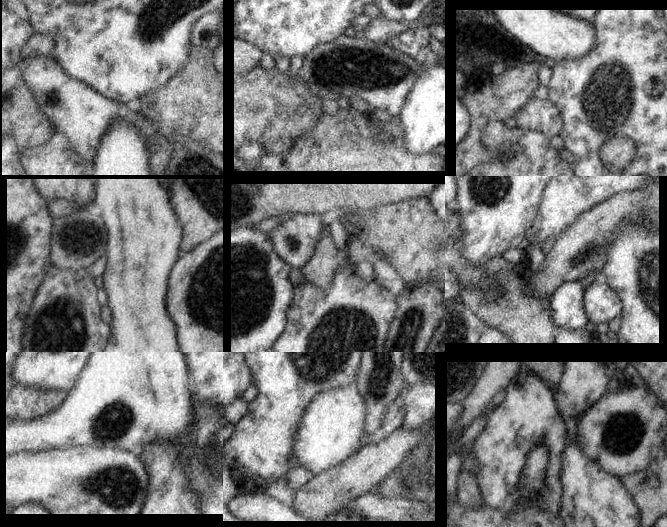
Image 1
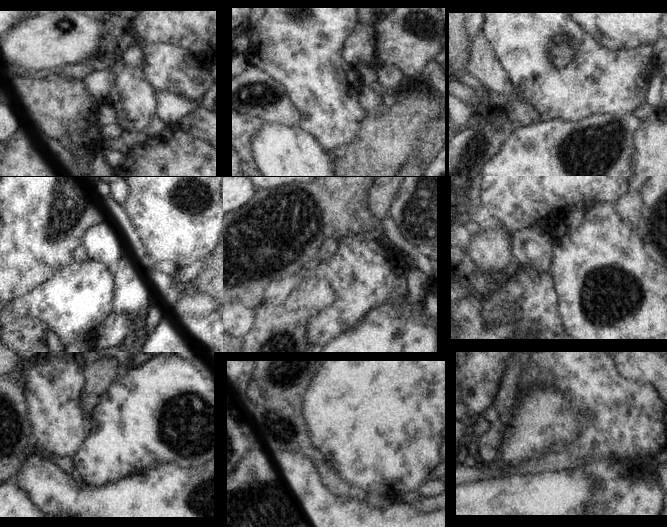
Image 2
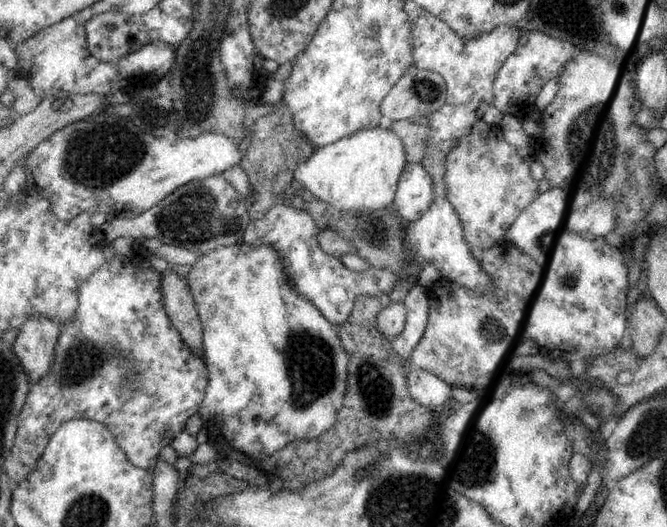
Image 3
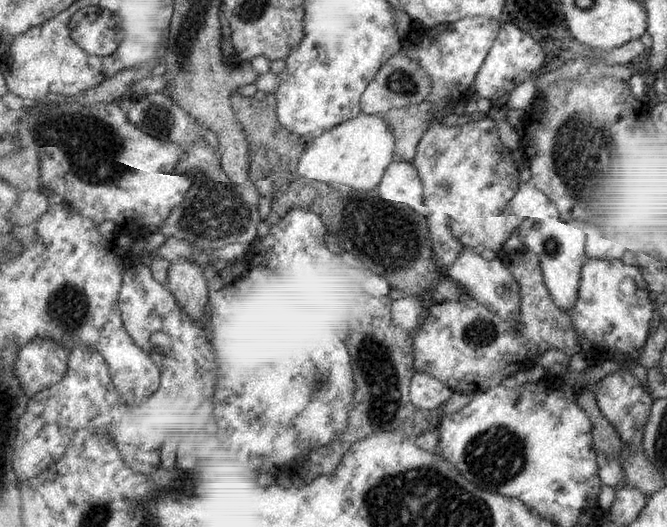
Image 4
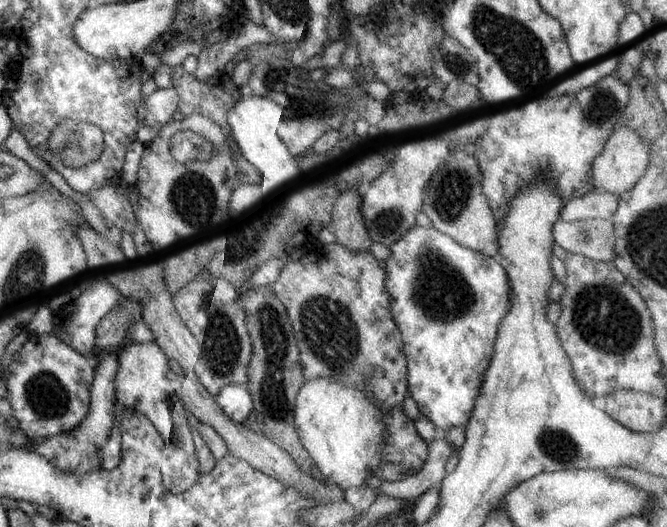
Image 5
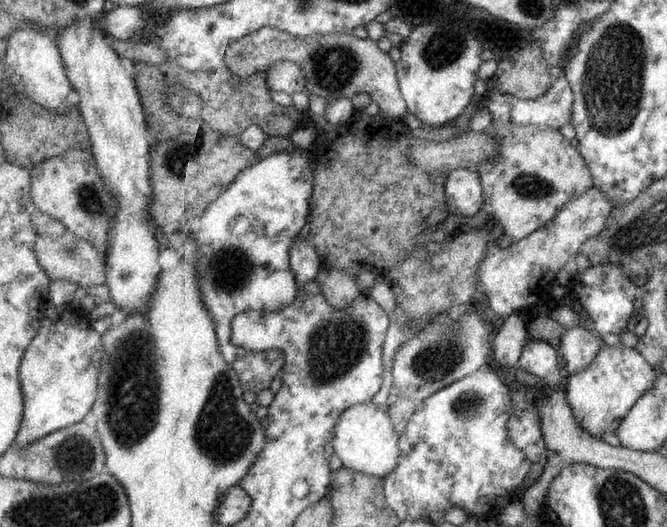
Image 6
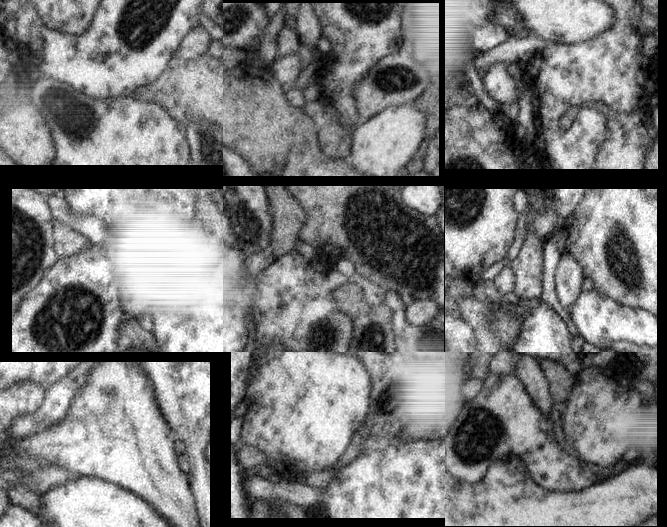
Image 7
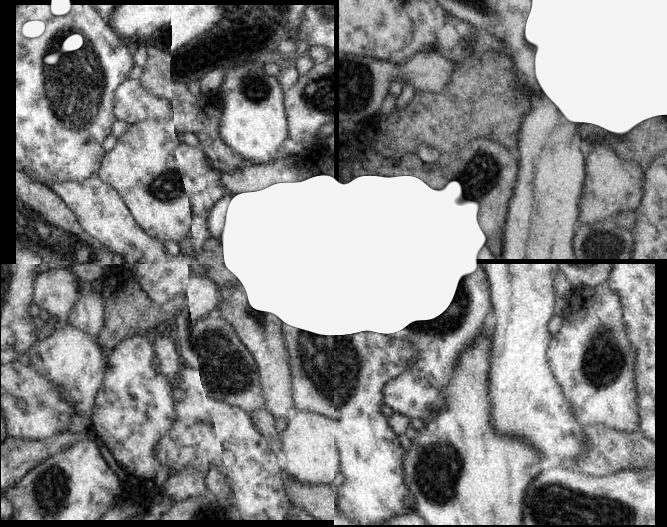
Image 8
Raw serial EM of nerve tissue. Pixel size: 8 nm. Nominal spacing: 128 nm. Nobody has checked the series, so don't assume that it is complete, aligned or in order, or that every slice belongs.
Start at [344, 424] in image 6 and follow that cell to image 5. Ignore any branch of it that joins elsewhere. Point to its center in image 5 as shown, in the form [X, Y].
[337, 427]

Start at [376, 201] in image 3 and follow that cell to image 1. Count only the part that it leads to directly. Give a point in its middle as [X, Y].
[439, 107]

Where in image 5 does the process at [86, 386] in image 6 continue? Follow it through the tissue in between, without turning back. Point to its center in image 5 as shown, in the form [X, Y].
[602, 329]

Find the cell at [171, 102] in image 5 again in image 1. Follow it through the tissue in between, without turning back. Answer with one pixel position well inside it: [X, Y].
[540, 114]

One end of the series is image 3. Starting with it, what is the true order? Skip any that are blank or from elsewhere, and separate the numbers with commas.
3, 4, 2, 7, 5, 1, 8, 6

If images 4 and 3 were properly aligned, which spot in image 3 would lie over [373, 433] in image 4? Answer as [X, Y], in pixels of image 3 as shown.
[375, 435]

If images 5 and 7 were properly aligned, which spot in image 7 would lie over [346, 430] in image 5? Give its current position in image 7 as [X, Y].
[321, 419]

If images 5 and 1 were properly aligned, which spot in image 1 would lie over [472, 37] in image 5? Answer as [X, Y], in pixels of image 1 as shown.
[201, 2]

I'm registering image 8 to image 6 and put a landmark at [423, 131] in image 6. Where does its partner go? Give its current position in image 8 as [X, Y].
[262, 161]

